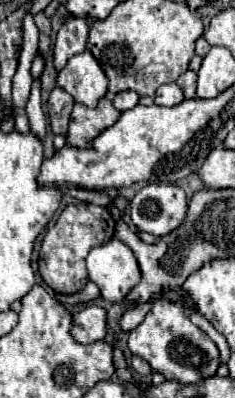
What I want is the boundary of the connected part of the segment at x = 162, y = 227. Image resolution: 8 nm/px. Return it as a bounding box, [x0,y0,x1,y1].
[130,183,186,237]

